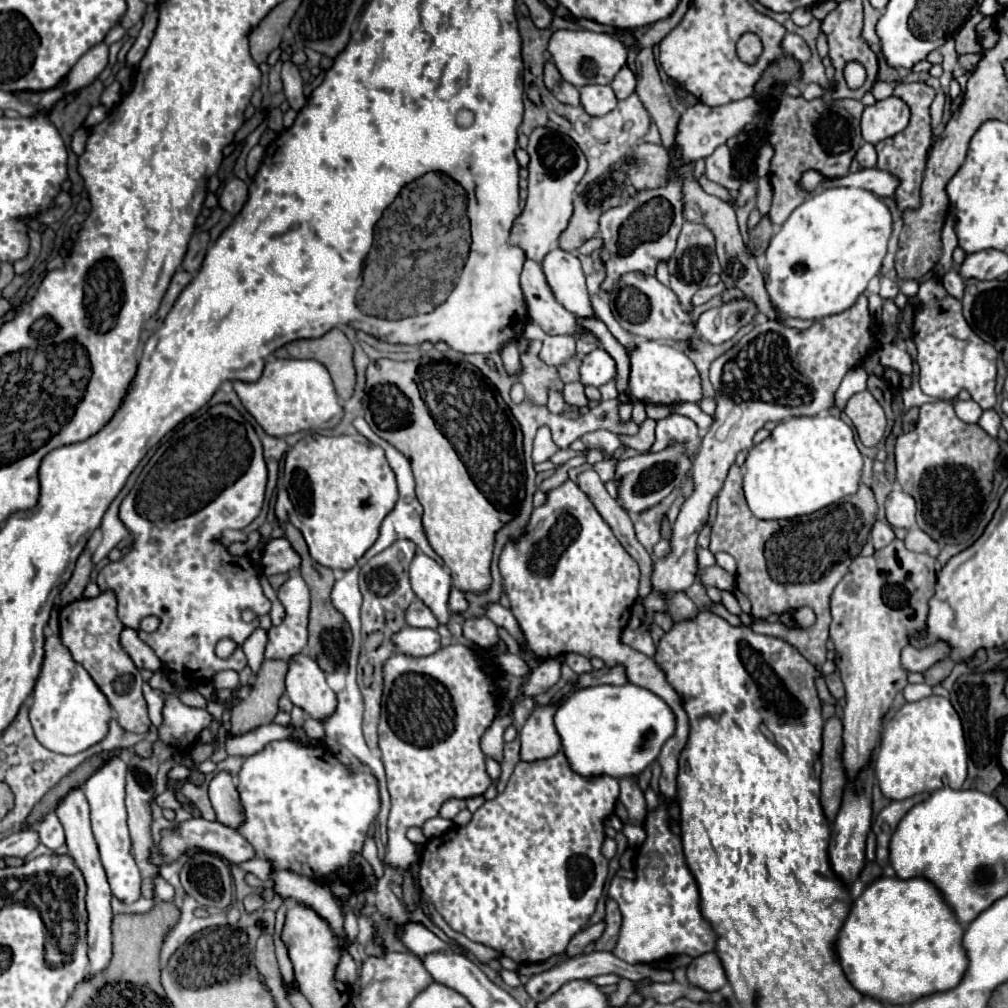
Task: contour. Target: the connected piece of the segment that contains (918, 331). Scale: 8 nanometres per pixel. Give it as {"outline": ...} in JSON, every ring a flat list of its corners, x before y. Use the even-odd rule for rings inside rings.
{"outline":[[931,277,919,285,919,291,915,297,911,297,911,303,915,305,915,323,913,323,913,341,917,345,917,363,919,363,919,385,921,391,933,399,945,399,951,401,957,397,961,389,967,389,975,403,981,405,981,409,991,409,997,403,995,395,995,375,997,375,997,351,993,345,987,345,981,337,973,333,973,329,967,325,963,313,961,313,961,301,951,297,939,277]]}

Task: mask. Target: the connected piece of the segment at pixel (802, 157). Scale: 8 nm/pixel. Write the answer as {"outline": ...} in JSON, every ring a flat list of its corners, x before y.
{"outline":[[783,97,777,111,769,119,771,131,771,145,775,147,775,157,771,161,771,185,773,185,773,203,769,217,773,225,783,225,787,217,799,207,809,193,799,189,799,177,807,169,817,169,827,177,841,177,849,173,851,159,855,157,857,149,863,145,859,121,865,105,855,99,841,99,829,101,813,99,805,101,803,97]]}

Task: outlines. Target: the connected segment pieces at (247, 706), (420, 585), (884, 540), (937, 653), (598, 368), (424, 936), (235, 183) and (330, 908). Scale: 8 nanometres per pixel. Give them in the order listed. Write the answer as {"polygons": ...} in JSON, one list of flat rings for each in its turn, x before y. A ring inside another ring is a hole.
{"polygons":[[[263,661,251,693,231,709,231,733,247,733,271,723,277,715,277,701,285,693,285,661]],[[417,553,411,561,411,587,415,595,433,611,439,625,447,625,451,611,447,605,451,591,451,575,431,557]],[[877,521,877,523,873,525,873,533,871,533,871,535,873,535,871,541,873,541,875,549,881,549,881,547,889,545,889,543,895,539,893,527,891,527,889,523,881,523,881,521]],[[935,643,925,649,915,649,907,645,901,653,901,665,907,673,925,673,933,663,945,659,949,655,947,643]],[[595,349,581,361,581,383,599,387,611,379,615,379,615,361,605,349]],[[407,921,405,925,397,925,395,935,407,947,407,951,417,955,417,957,425,957,427,953,433,953,433,951,453,951,465,954,461,947,441,941,423,923]],[[233,177,225,187,219,197,219,203,225,211,229,211,233,217,241,211,243,203,247,201,247,185,239,177]],[[273,871,271,881,275,883,273,891,277,895,313,909,319,917,323,917,329,923,335,937,345,935,343,915,341,915,341,911,333,899,333,893,325,881,295,875,291,871]]]}

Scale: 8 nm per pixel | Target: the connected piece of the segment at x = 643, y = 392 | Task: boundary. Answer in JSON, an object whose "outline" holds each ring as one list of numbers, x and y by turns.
{"outline":[[641,341,633,351,627,353,631,361,629,391,633,399,651,405,673,405,679,401,699,403,703,399,701,377,683,349,661,341]]}

